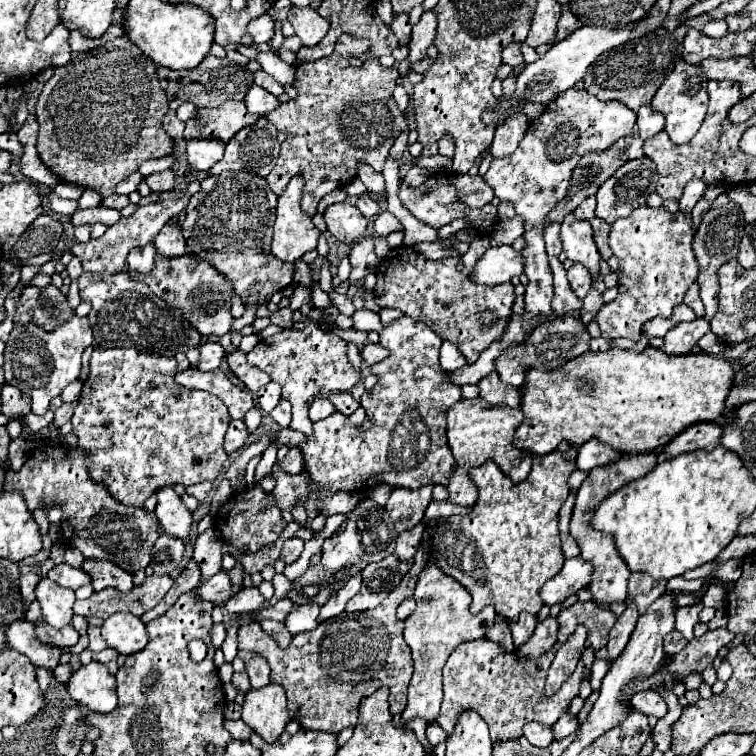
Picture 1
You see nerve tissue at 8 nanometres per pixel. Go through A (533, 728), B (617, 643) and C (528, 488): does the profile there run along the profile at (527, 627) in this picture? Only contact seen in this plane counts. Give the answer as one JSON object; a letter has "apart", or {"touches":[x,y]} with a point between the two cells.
{"A":"apart","B":"apart","C":{"touches":[519,614]}}

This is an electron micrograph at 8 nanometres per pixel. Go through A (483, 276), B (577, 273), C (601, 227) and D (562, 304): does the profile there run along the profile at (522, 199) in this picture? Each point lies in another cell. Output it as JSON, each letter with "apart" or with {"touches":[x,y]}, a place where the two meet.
{"A":{"touches":[522,262]},"B":"apart","C":"apart","D":{"touches":[552,283]}}

